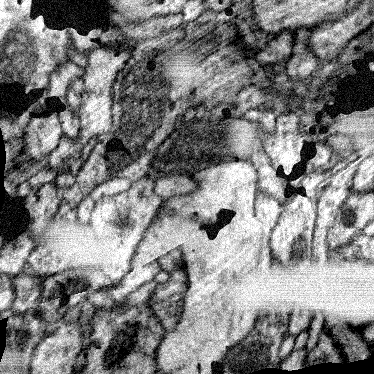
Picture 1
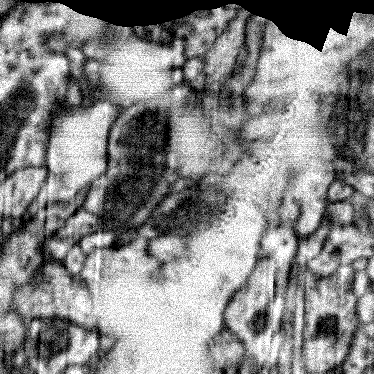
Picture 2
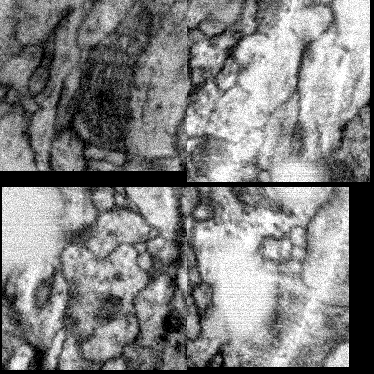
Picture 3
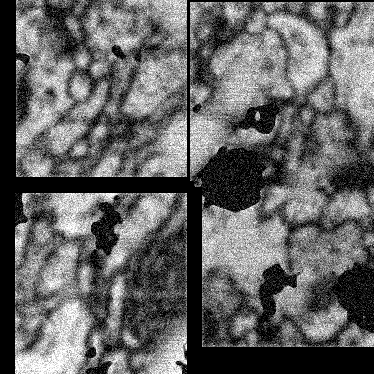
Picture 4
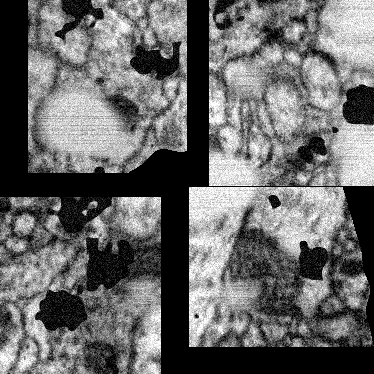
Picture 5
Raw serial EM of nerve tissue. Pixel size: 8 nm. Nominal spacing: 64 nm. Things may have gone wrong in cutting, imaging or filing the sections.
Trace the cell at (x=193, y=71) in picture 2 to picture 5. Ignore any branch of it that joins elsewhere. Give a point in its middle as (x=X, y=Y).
(x=290, y=35)

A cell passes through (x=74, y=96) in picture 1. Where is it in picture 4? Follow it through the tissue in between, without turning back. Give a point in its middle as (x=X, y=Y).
(x=98, y=69)

